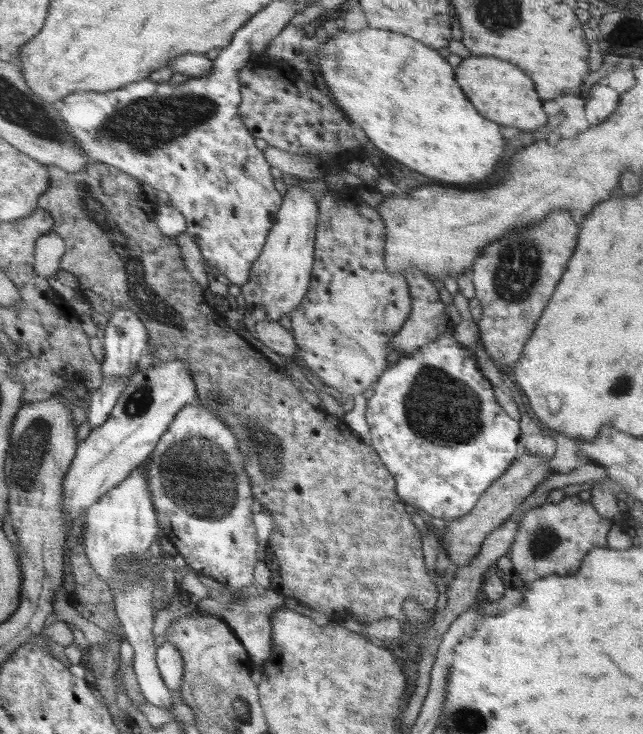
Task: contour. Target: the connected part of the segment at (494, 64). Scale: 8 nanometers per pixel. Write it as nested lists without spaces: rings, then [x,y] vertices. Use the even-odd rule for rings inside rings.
[[[474,56],[463,59],[462,64],[456,68],[456,78],[460,78],[460,86],[468,90],[468,98],[476,102],[476,110],[480,110],[484,118],[492,118],[492,122],[516,126],[520,130],[534,130],[546,124],[546,114],[532,80],[514,64],[498,58]]]

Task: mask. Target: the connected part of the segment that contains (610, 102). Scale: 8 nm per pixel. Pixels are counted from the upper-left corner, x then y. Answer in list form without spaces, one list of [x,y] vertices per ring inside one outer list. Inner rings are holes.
[[[606,82],[604,85],[596,83],[590,88],[592,94],[585,104],[585,116],[590,125],[606,120],[618,106],[619,94]]]

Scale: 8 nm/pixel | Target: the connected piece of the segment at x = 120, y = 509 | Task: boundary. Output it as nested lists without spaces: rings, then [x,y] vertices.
[[[145,464],[131,472],[131,476],[122,484],[115,486],[107,496],[100,498],[99,502],[87,510],[87,521],[82,534],[83,549],[89,565],[105,582],[114,597],[115,613],[121,622],[124,639],[133,648],[133,669],[137,678],[137,684],[145,700],[162,709],[168,709],[170,705],[171,691],[166,687],[160,676],[154,656],[156,646],[152,638],[152,581],[145,573],[134,577],[134,574],[126,574],[122,567],[128,560],[137,559],[142,564],[148,564],[146,552],[150,550],[150,544],[154,542],[154,536],[158,534],[157,514],[154,514],[153,499],[147,490],[148,478]]]

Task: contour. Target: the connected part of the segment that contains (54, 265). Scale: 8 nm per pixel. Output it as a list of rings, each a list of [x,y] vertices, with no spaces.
[[[50,232],[38,240],[36,248],[37,262],[34,268],[36,268],[38,276],[47,279],[56,276],[56,270],[62,265],[60,258],[63,258],[66,252],[66,240],[62,236]]]

